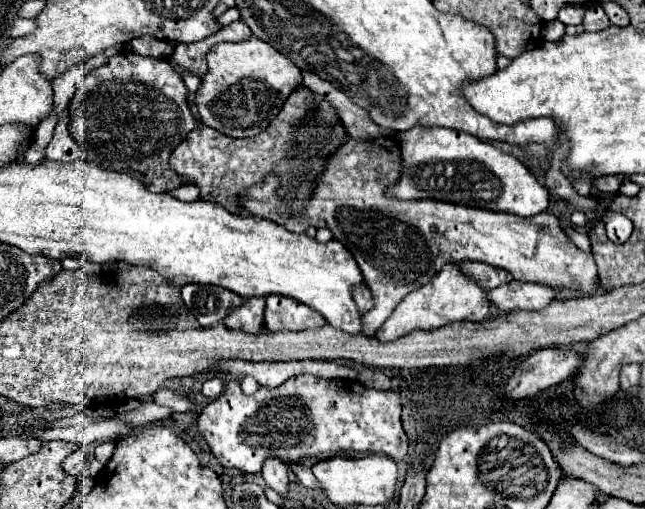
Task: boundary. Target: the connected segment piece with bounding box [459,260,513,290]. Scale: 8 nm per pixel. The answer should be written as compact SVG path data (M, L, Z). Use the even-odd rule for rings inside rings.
M463 260L463 262L459 262L459 270L463 274L467 274L469 278L473 278L479 286L483 286L483 290L495 288L495 286L505 284L505 282L509 282L513 278L511 274L505 274L505 270L497 270L495 266L489 266L485 262Z

